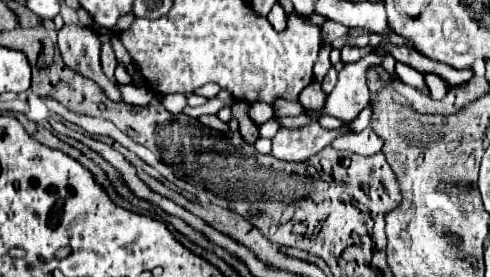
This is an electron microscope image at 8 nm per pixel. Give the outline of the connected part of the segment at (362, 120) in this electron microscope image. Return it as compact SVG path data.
M366 107L366 109L362 109L362 111L358 113L358 117L356 117L354 121L350 121L350 123L346 123L344 127L348 127L350 131L362 131L364 127L368 127L368 123L370 123L370 107Z

